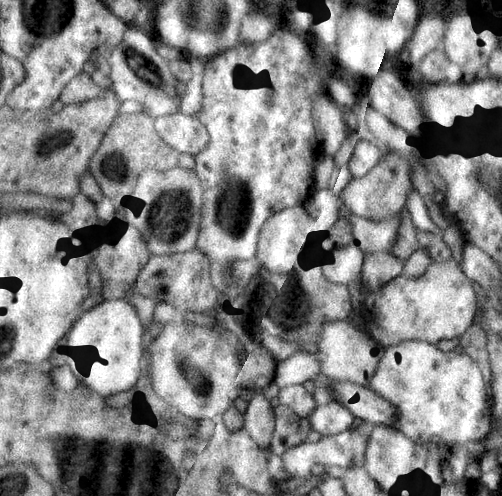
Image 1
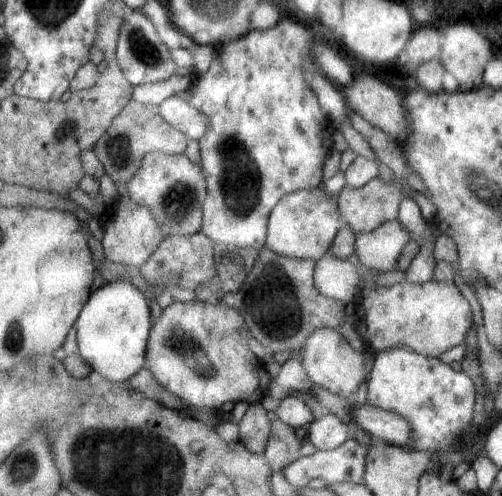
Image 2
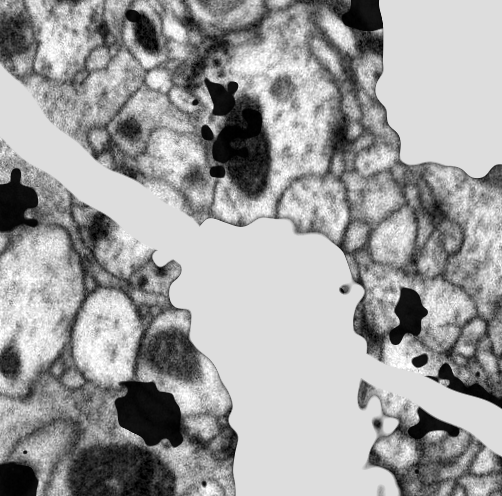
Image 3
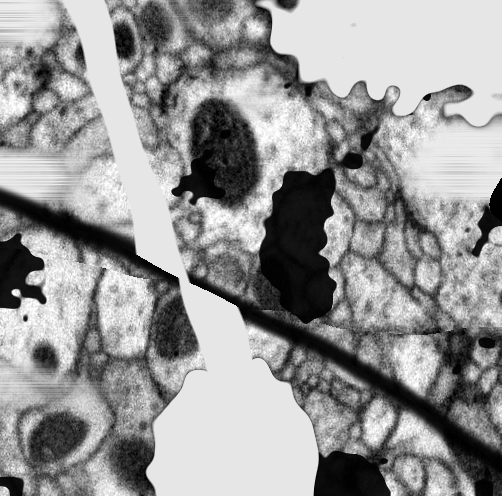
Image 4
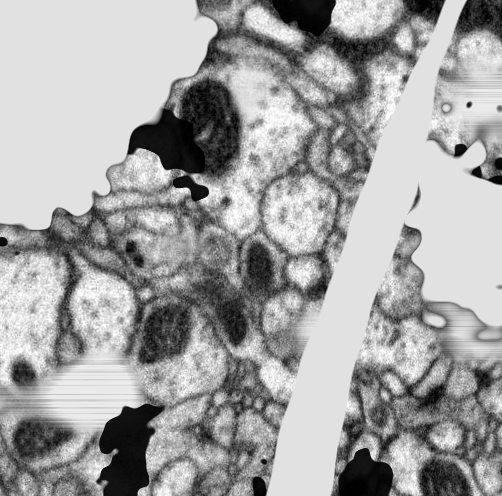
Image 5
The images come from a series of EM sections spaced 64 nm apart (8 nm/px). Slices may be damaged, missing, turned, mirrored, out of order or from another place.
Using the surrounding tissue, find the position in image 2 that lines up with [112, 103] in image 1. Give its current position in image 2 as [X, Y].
[119, 90]

